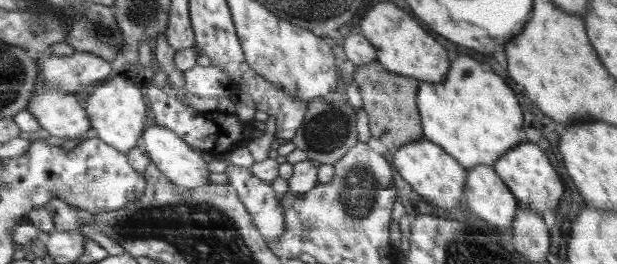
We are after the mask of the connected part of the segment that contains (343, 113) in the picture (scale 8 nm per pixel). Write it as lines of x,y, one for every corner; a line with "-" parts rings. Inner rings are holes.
333,90
330,95
309,103
305,122
299,127
292,142
296,148
307,154
316,167
320,164
335,164
358,142
358,132
355,126
356,114
357,111
348,104
347,96

